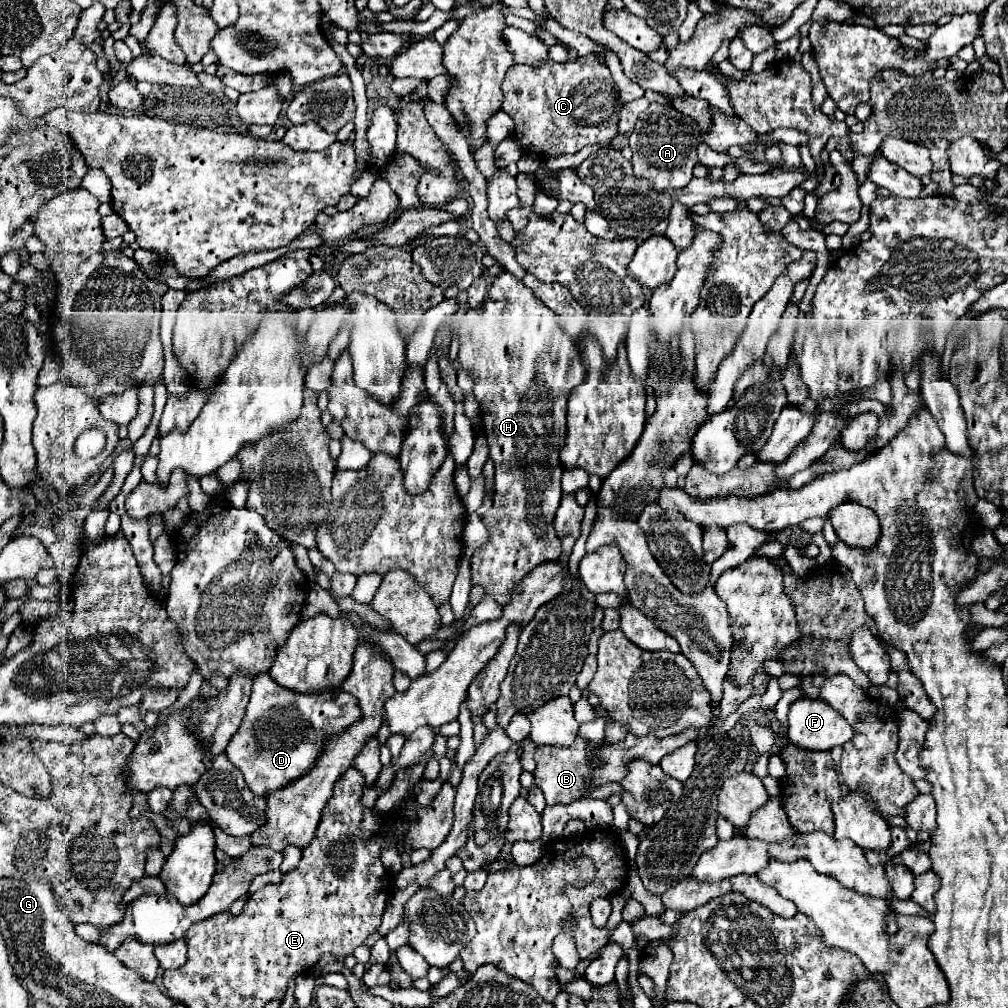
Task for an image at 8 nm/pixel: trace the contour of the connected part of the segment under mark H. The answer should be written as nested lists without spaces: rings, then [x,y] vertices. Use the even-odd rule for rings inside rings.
[[[508,271],[494,277],[480,309],[468,309],[458,337],[458,359],[474,375],[474,397],[480,403],[490,459],[496,465],[492,509],[482,517],[490,537],[488,545],[470,559],[472,585],[482,585],[492,599],[506,605],[508,591],[518,587],[536,565],[554,561],[562,553],[552,519],[562,497],[560,451],[566,439],[566,401],[570,389],[584,381],[586,369],[578,341]]]

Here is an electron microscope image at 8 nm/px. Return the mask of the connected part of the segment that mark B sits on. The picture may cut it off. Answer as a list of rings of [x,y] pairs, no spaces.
[[[684,731],[678,735],[670,735],[664,739],[658,739],[654,735],[644,735],[644,737],[636,737],[636,735],[626,735],[624,741],[618,743],[608,743],[604,741],[604,745],[600,745],[594,751],[594,757],[588,757],[588,745],[590,741],[584,739],[576,739],[570,747],[538,747],[536,749],[536,785],[542,789],[546,803],[548,805],[570,805],[578,799],[588,797],[588,793],[600,785],[606,785],[608,781],[622,781],[626,777],[626,767],[634,761],[634,759],[642,759],[648,763],[658,763],[664,755],[672,753],[674,749],[686,745],[688,741],[696,739],[696,731]]]

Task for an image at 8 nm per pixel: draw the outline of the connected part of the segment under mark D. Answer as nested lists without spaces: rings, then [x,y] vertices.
[[[262,673],[254,677],[246,715],[238,731],[232,735],[226,747],[226,755],[242,771],[246,785],[254,795],[268,795],[270,791],[286,787],[288,783],[298,779],[298,775],[302,777],[304,773],[308,773],[320,753],[322,739],[346,729],[356,719],[360,719],[358,703],[340,687],[312,695],[296,693],[274,683],[268,673]]]

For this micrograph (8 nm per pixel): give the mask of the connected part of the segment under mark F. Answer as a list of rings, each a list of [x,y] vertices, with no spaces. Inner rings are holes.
[[[804,697],[790,705],[788,739],[796,747],[802,747],[808,751],[830,751],[836,745],[848,743],[852,739],[852,735],[854,735],[854,729],[848,725],[848,721],[822,699],[806,699]]]

